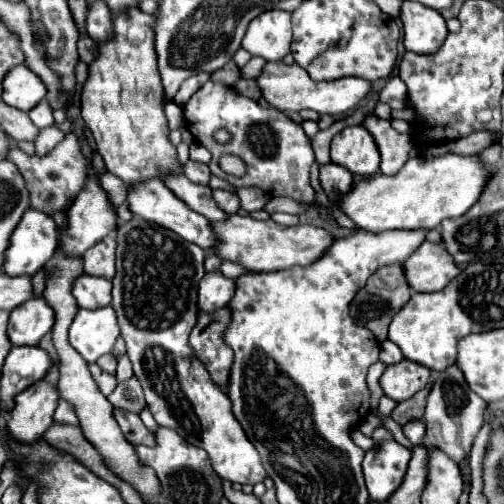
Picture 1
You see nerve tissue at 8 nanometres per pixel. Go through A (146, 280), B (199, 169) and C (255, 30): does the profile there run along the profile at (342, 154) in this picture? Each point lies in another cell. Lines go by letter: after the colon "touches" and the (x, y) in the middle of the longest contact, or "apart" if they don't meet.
A: apart
B: apart
C: apart

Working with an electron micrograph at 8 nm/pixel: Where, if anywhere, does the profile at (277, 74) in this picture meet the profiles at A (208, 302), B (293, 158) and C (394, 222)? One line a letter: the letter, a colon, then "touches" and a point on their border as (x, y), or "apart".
A: apart
B: touches (271, 106)
C: apart

